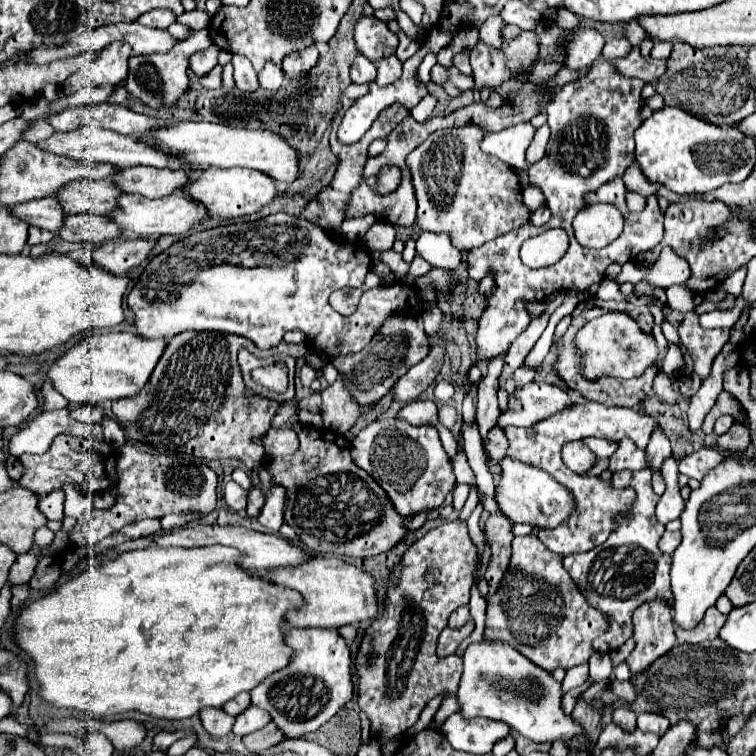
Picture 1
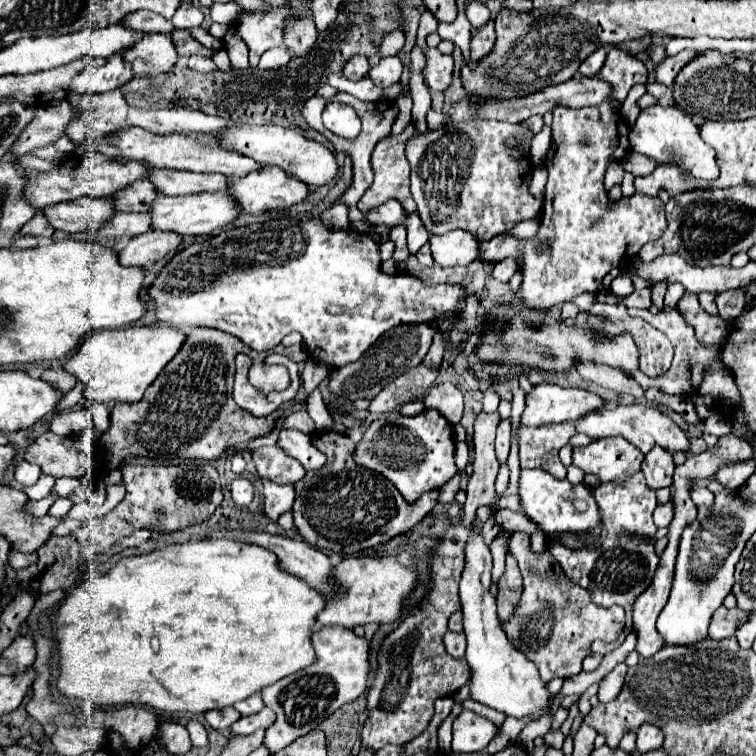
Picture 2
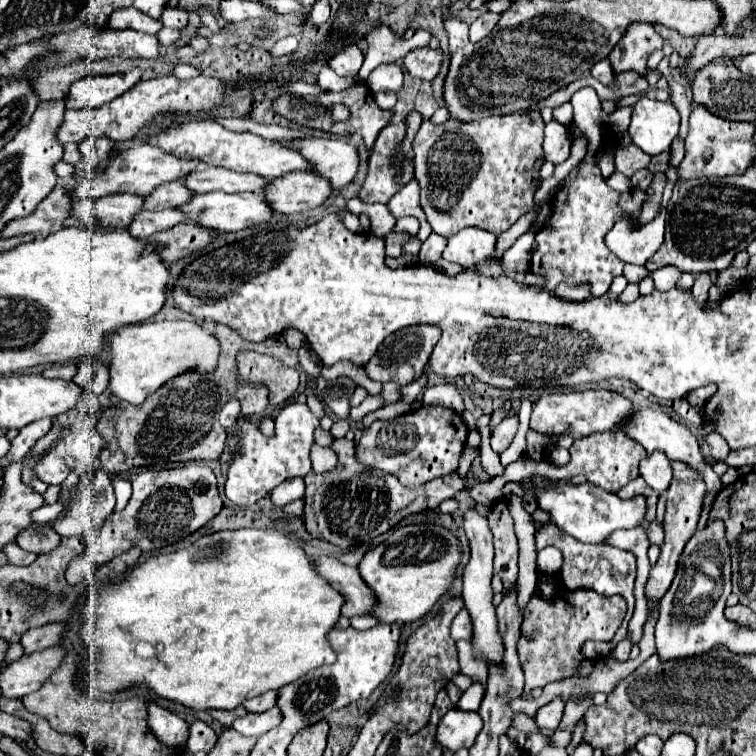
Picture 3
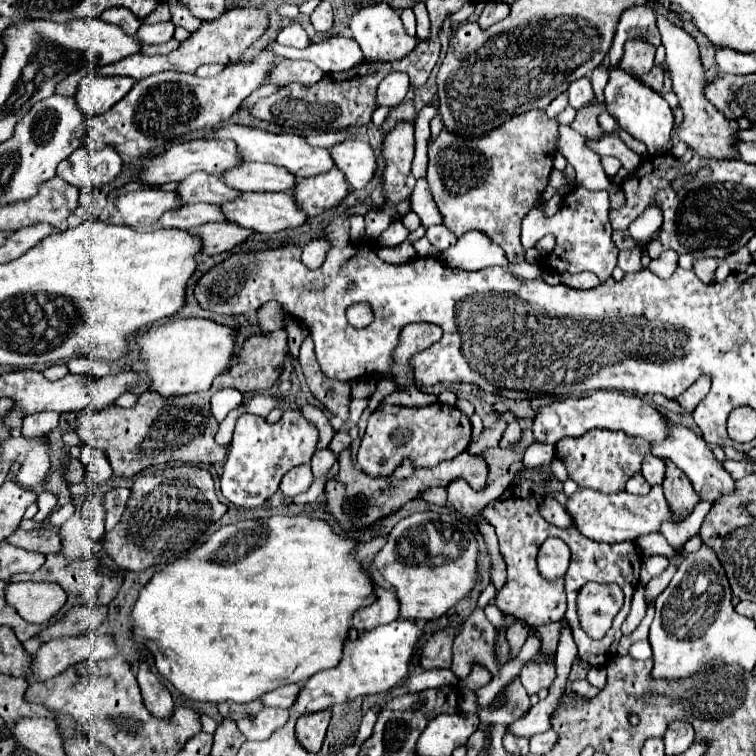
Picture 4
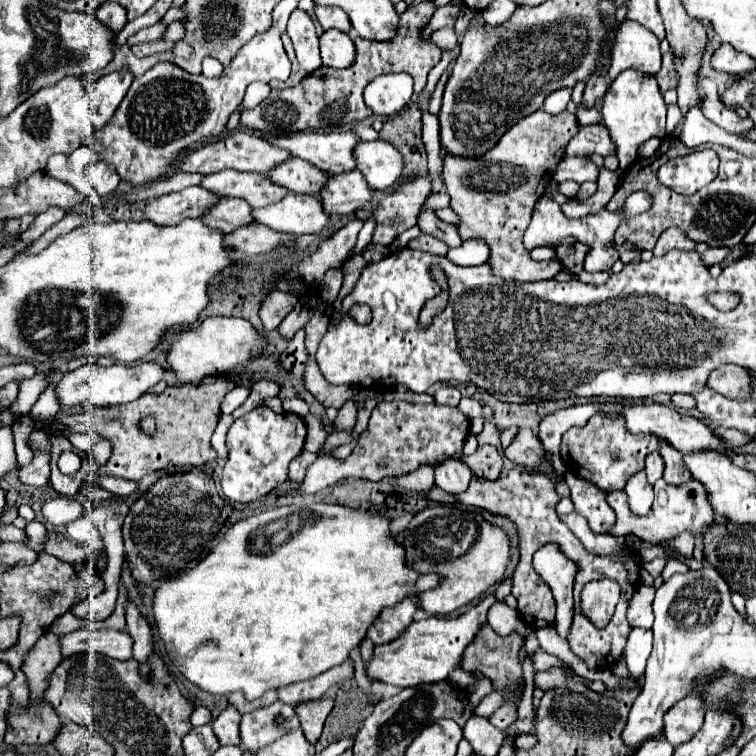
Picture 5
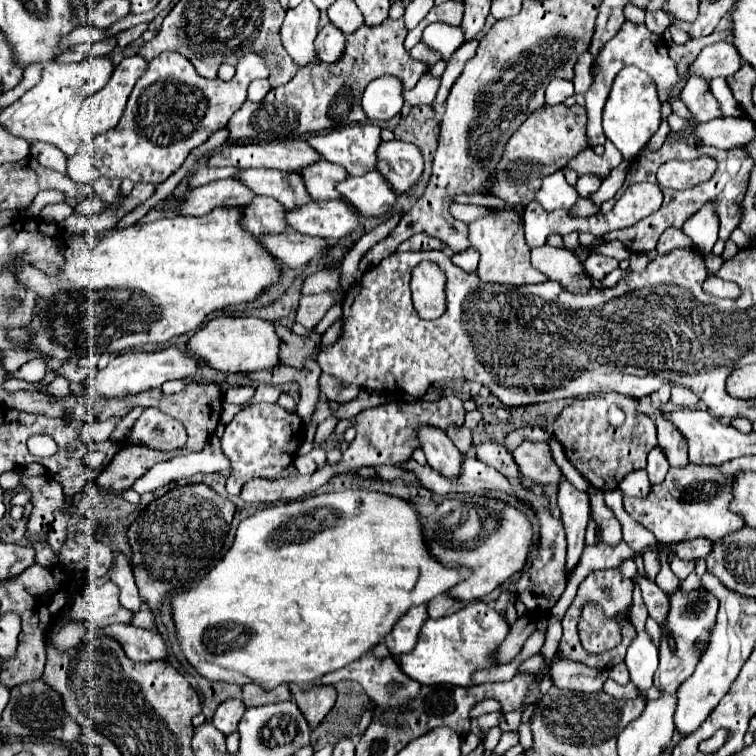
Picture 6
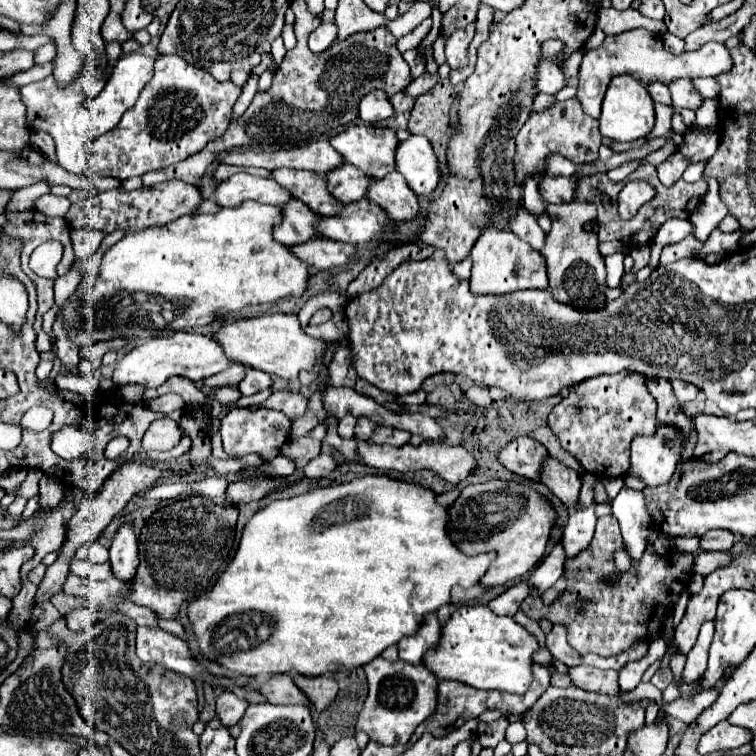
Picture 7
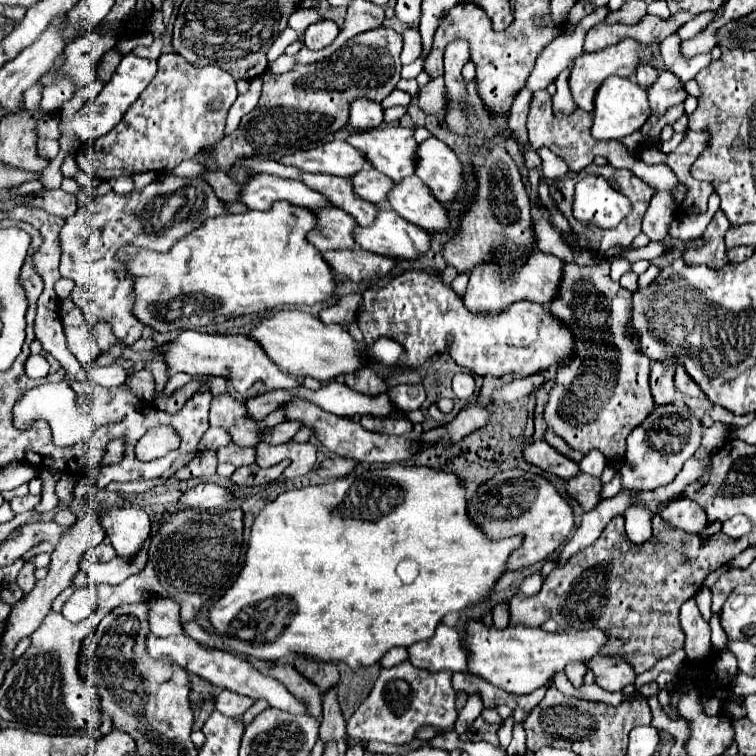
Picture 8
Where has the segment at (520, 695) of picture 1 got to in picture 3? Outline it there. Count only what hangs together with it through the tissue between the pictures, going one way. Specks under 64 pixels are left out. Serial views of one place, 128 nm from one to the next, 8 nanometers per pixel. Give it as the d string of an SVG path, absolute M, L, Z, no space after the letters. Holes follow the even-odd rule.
M468 508L464 512L464 530L466 536L470 540L470 562L464 570L464 604L470 610L472 616L472 624L474 624L474 654L482 656L486 662L500 662L500 654L502 654L502 640L496 632L496 610L492 606L492 558L494 558L494 550L492 550L492 534L488 528L488 520L476 512L476 508Z

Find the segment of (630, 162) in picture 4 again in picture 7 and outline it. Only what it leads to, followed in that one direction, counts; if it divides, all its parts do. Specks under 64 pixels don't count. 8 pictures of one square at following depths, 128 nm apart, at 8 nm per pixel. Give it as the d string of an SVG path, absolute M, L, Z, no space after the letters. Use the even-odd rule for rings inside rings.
M636 28L636 30L616 34L616 36L606 36L604 44L598 50L584 54L580 72L578 72L576 98L582 102L582 108L584 108L584 112L588 112L588 116L598 118L606 86L608 86L610 78L614 78L618 74L632 74L642 84L650 84L652 80L660 80L660 82L668 84L668 80L676 80L676 78L716 76L720 72L728 72L730 66L732 66L732 58L730 58L730 52L724 48L724 44L708 42L694 52L684 52L682 56L674 56L664 50L662 40L656 34L652 34L644 28Z

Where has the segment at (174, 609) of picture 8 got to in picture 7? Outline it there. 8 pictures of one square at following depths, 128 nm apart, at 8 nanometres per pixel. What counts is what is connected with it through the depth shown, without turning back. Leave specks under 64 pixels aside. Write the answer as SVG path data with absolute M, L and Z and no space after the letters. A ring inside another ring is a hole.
M124 602L124 604L120 604L120 612L126 614L126 616L130 616L130 618L134 618L138 626L158 628L158 620L160 620L160 618L156 616L154 610L146 608L146 606L136 606L136 604L128 604L128 602Z

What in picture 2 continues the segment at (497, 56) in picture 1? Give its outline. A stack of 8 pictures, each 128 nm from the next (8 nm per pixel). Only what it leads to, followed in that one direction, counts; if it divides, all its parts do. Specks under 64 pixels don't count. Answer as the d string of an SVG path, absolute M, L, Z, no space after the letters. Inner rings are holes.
M488 22L480 28L476 28L476 34L472 36L472 42L470 42L470 56L472 60L480 60L484 58L492 48L494 48L494 22Z

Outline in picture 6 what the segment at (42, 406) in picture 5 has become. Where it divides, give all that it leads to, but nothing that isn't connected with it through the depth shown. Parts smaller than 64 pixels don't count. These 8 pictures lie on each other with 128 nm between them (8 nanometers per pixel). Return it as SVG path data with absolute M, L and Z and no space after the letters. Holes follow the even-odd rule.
M56 376L56 380L48 386L48 394L52 396L52 398L62 398L62 396L66 396L70 392L70 380L66 380L64 376Z

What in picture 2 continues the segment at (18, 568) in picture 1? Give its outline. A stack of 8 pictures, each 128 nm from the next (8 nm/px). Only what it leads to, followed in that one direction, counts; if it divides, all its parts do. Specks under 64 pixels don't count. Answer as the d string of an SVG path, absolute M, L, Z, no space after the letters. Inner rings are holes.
M12 550L8 556L8 562L14 570L26 568L28 564L36 564L36 560L38 560L38 554L24 554L24 552L16 552L16 550Z

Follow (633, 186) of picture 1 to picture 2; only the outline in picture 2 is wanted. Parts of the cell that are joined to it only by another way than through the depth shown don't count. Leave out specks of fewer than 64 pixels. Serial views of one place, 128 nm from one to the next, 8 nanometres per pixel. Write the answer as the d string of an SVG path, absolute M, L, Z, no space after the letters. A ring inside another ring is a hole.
M630 152L630 154L626 154L626 158L622 160L622 164L624 164L624 170L632 172L634 176L642 176L642 174L648 176L660 162L648 158L648 156L644 156L644 154Z

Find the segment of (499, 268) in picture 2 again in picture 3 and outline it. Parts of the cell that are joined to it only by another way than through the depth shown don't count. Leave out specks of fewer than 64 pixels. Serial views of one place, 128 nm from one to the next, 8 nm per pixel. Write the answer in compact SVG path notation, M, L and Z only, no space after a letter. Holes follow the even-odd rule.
M528 230L522 234L510 250L504 252L502 256L502 270L504 272L524 272L530 264L530 252L532 252L532 242L534 242L536 230Z

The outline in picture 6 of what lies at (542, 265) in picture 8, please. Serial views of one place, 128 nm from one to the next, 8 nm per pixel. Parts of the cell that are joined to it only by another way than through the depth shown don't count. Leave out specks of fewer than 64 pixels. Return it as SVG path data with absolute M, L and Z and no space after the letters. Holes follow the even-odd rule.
M502 210L500 214L486 216L470 224L470 244L474 250L480 252L478 278L482 282L524 286L524 284L540 284L548 280L542 272L532 268L530 264L530 246L524 240L524 230L520 222L522 218L516 216L512 210Z

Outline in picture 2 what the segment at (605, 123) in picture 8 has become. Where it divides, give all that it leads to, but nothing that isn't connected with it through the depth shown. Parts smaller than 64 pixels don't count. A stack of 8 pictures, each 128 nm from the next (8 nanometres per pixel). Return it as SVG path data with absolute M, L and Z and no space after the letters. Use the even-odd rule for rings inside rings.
M600 48L600 52L594 52L592 56L588 56L588 60L584 60L584 64L580 66L580 72L588 78L594 78L602 70L604 62L606 62L606 50ZM654 104L640 112L636 124L630 130L630 148L638 154L644 154L658 162L678 162L686 168L692 168L692 176L714 180L718 176L718 164L716 164L716 152L712 146L702 142L698 134L698 126L692 122L692 118L684 112L680 112L674 106L662 106Z

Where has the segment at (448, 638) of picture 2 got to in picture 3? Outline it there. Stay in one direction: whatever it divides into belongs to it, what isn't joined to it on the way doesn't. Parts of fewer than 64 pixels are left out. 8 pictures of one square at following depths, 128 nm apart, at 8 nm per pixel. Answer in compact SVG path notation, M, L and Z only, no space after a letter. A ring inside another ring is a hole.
M460 640L458 644L458 660L460 660L460 672L464 672L466 676L470 676L474 682L486 684L488 680L488 666L484 664L484 660L476 658L472 652L472 644L466 640Z

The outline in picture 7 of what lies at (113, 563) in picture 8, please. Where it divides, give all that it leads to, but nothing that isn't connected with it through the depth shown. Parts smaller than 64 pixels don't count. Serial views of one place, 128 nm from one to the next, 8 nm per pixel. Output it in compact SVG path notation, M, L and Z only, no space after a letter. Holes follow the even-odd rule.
M72 560L70 562L70 572L80 576L80 578L90 578L90 580L108 580L114 578L110 562L104 564L92 564L92 562L82 562L82 560Z

